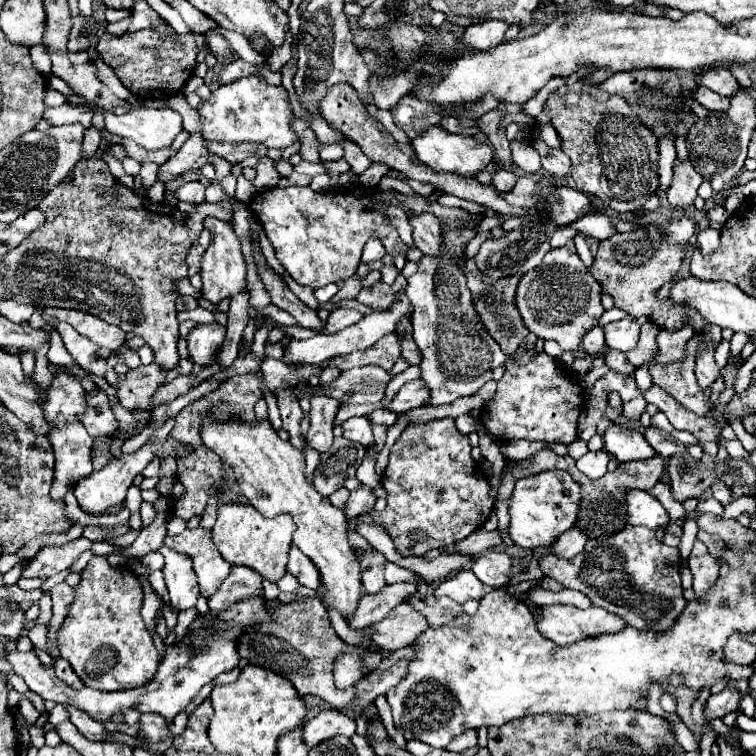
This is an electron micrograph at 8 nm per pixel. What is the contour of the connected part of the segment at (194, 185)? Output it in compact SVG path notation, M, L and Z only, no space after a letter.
M190 181L180 185L172 193L178 201L188 201L188 203L202 203L204 201L204 185L200 181Z

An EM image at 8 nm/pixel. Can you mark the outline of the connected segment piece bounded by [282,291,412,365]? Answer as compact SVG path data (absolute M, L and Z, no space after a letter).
M400 291L400 293L396 293L394 303L390 305L390 309L380 311L380 313L374 311L374 313L370 313L370 315L364 315L358 323L354 323L354 325L350 325L350 327L346 327L346 329L334 333L334 335L316 335L316 337L312 337L312 339L304 339L304 341L290 339L290 343L284 347L284 359L282 359L282 361L284 361L284 363L294 363L294 365L298 365L298 363L318 365L318 363L322 363L322 361L326 361L326 359L332 359L332 357L338 357L338 355L346 355L346 353L352 353L352 351L368 349L368 347L372 347L380 337L392 333L392 331L398 327L400 319L402 319L402 317L408 317L408 315L412 315L412 303L410 303L408 295Z

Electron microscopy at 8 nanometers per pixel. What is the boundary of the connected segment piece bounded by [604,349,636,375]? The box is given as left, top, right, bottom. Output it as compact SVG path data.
M608 351L608 357L606 357L606 361L604 361L612 371L616 371L616 373L624 373L624 375L634 375L634 367L626 361L626 355L624 353L616 353L616 351Z

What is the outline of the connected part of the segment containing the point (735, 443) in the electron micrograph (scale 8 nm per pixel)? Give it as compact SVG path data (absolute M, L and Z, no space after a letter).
M720 438L717 441L717 444L719 446L724 446L725 449L728 451L730 457L733 459L741 459L746 457L747 452L737 438L729 441Z

